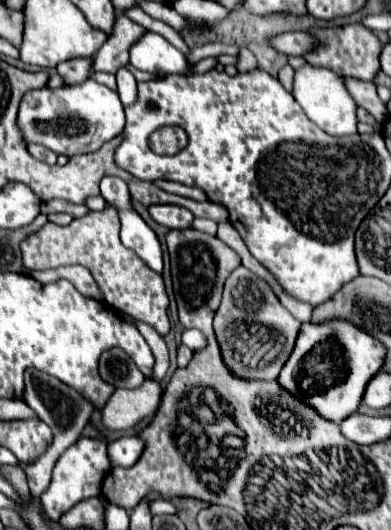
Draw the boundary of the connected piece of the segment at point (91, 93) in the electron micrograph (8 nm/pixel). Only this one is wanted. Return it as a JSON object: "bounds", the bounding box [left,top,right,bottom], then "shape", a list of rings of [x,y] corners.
{"bounds":[18,79,124,155],"shape":[[[86,79],[80,85],[66,85],[60,89],[32,89],[24,95],[22,105],[20,105],[20,115],[18,115],[18,129],[24,135],[24,143],[40,143],[52,151],[56,151],[58,155],[80,155],[80,153],[92,153],[98,151],[106,141],[114,139],[116,135],[122,133],[124,129],[124,107],[120,103],[120,97],[116,91],[110,91],[104,85],[98,85],[92,79]]]}

